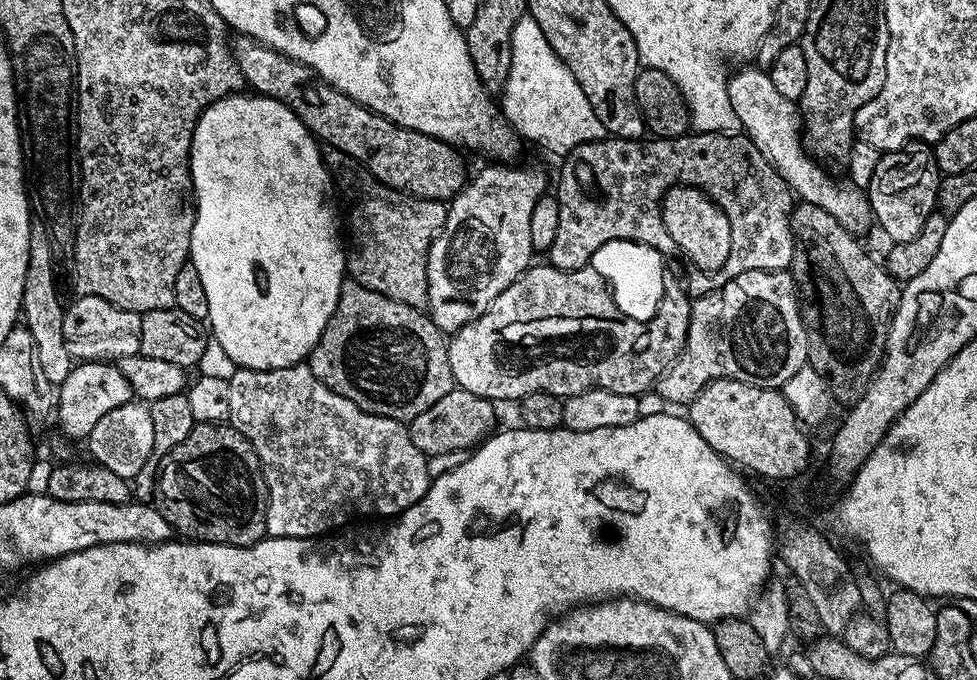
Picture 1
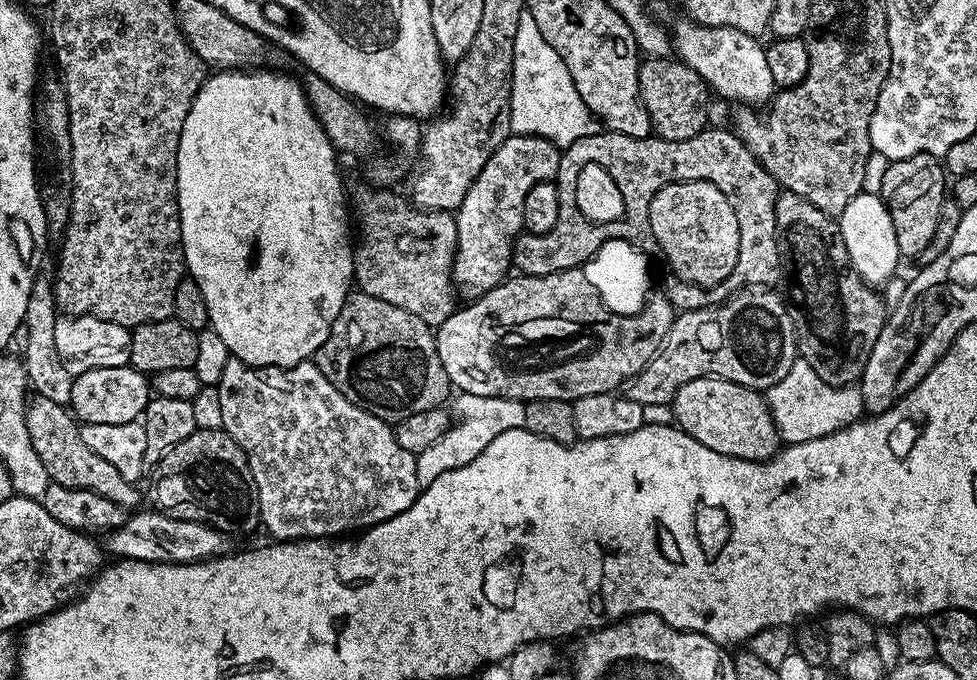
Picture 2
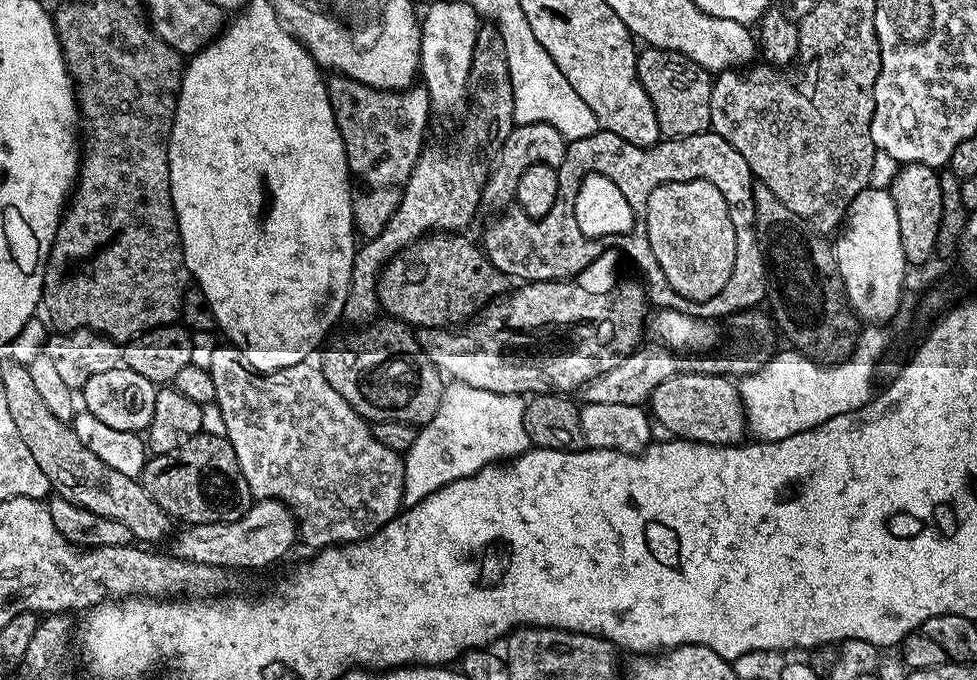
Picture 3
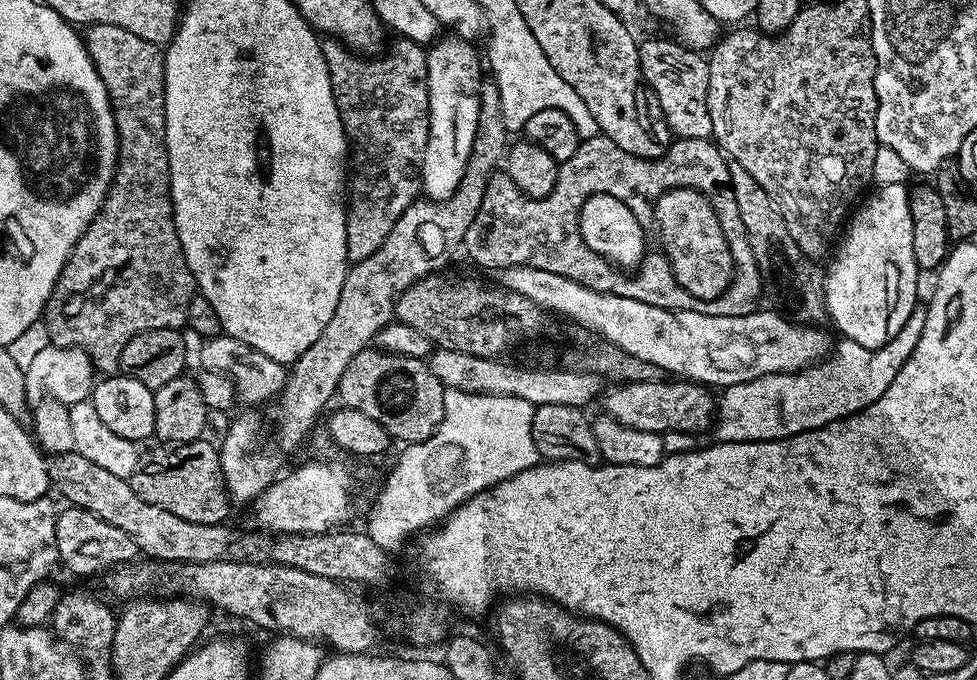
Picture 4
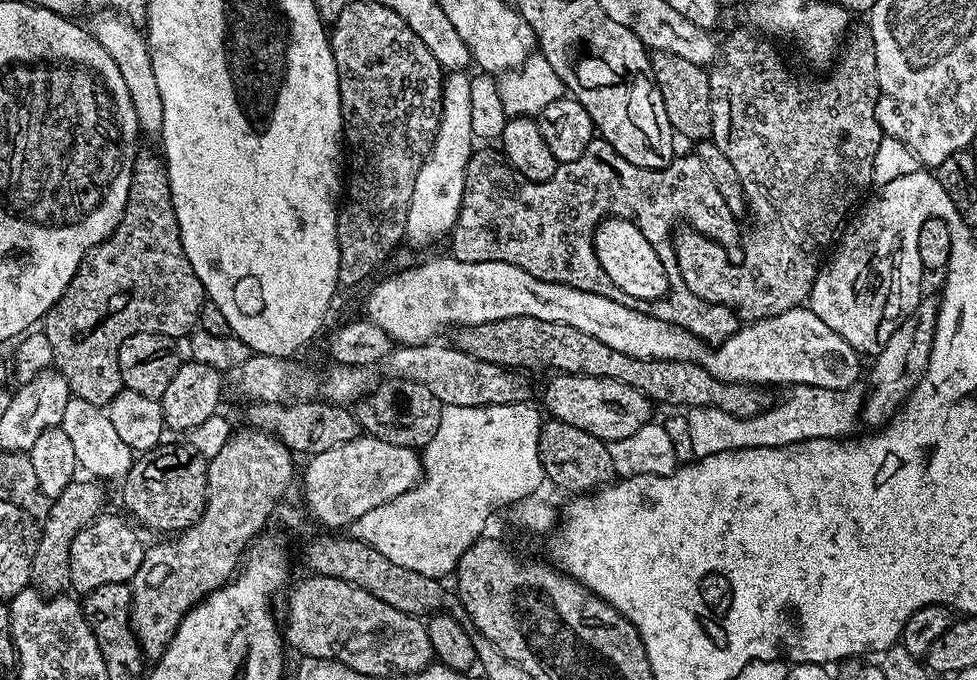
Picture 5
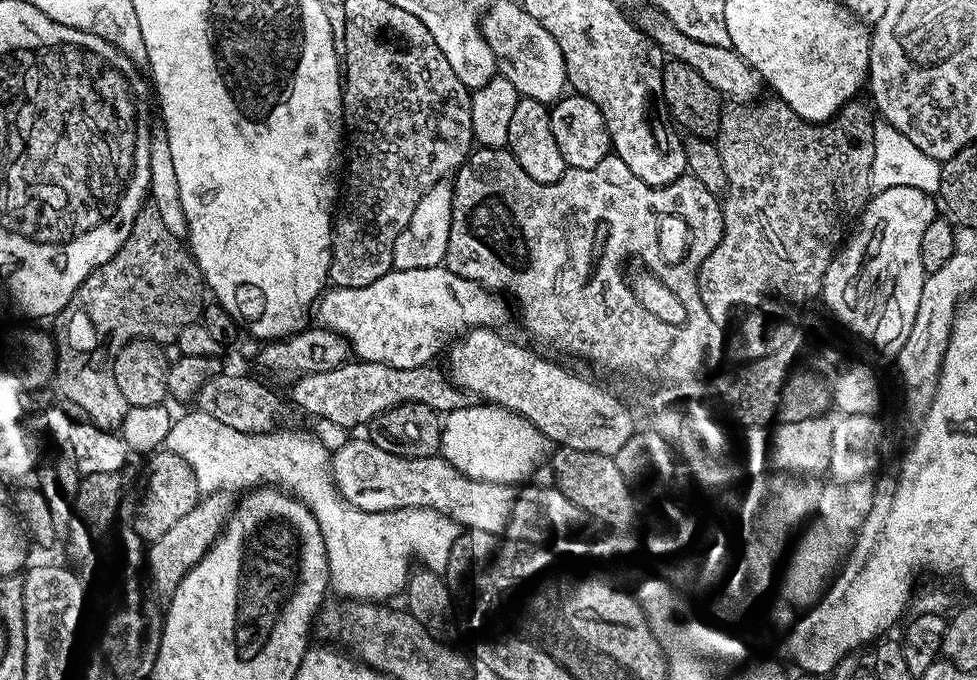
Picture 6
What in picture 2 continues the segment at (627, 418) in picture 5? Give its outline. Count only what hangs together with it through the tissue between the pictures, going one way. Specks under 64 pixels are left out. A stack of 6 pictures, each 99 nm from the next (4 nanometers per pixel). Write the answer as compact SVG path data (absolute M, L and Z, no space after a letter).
M703 376L694 378L694 382L686 382L674 394L670 411L675 427L690 434L690 438L702 442L702 446L718 450L718 454L730 454L743 460L768 460L776 455L782 444L767 399L755 388L717 376Z

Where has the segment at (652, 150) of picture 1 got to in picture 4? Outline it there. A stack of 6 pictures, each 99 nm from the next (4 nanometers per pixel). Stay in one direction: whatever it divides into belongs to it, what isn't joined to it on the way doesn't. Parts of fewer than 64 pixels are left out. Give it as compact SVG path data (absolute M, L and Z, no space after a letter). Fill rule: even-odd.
M598 135L594 138L581 141L578 150L568 160L560 164L558 170L558 182L554 182L554 190L546 194L546 198L535 200L524 196L518 186L509 178L507 172L497 170L492 173L490 182L486 186L486 192L482 198L482 206L478 206L478 214L474 222L466 230L462 248L469 258L476 264L490 268L494 271L513 268L514 266L526 266L538 270L550 270L550 274L562 274L562 278L570 278L587 288L593 288L599 292L612 292L616 296L633 297L635 301L646 302L648 305L670 309L679 312L696 312L702 314L715 314L719 317L744 317L759 309L757 304L762 294L762 276L760 274L759 259L750 248L749 239L746 238L746 228L742 218L738 215L738 202L734 200L732 179L728 169L729 161L723 152L716 147L711 139L702 138L673 139L666 154L656 159L638 158L634 154L626 154L622 146L618 146L613 139L606 135ZM670 188L696 188L712 203L712 209L722 227L723 237L726 238L730 248L733 265L732 280L726 290L718 299L696 299L674 278L669 260L661 251L649 251L633 272L619 270L615 264L602 254L586 246L579 230L579 215L582 214L582 206L588 198L596 194L608 194L624 200L626 206L634 212L641 233L647 237L650 229L655 225L655 208L658 198Z

